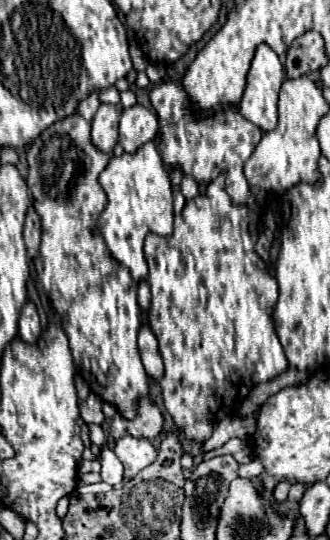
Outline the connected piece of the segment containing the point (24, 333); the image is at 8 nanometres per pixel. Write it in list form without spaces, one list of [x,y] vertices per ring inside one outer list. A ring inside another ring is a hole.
[[[28,301],[20,315],[20,337],[26,343],[36,343],[40,333],[42,333],[42,327],[40,327],[40,317],[38,317],[36,305],[32,301]]]

